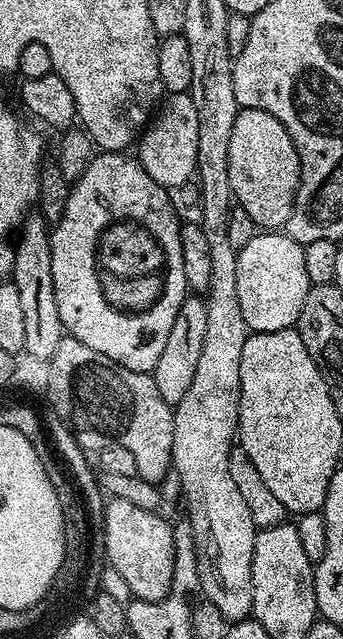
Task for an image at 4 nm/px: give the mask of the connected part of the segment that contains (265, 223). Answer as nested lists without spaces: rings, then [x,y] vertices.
[[[241,108],[236,125],[232,125],[232,137],[228,144],[228,181],[232,185],[234,203],[242,207],[248,217],[252,217],[255,228],[285,228],[294,208],[301,172],[300,157],[296,153],[296,145],[292,145],[292,137],[288,137],[288,129],[284,129],[284,125],[280,125],[272,113],[264,113],[264,109]]]

